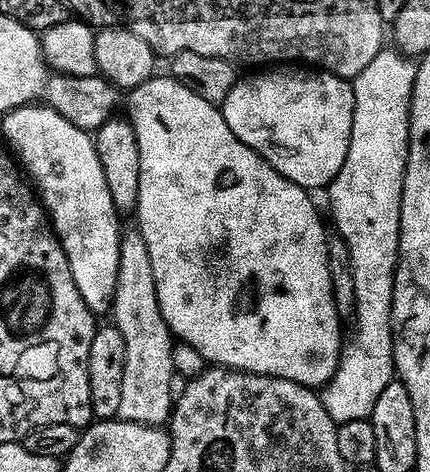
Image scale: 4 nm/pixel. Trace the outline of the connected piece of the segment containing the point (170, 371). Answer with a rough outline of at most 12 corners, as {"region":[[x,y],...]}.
{"region":[[120,235],[114,327],[118,419],[166,425],[175,342],[148,247]]}

